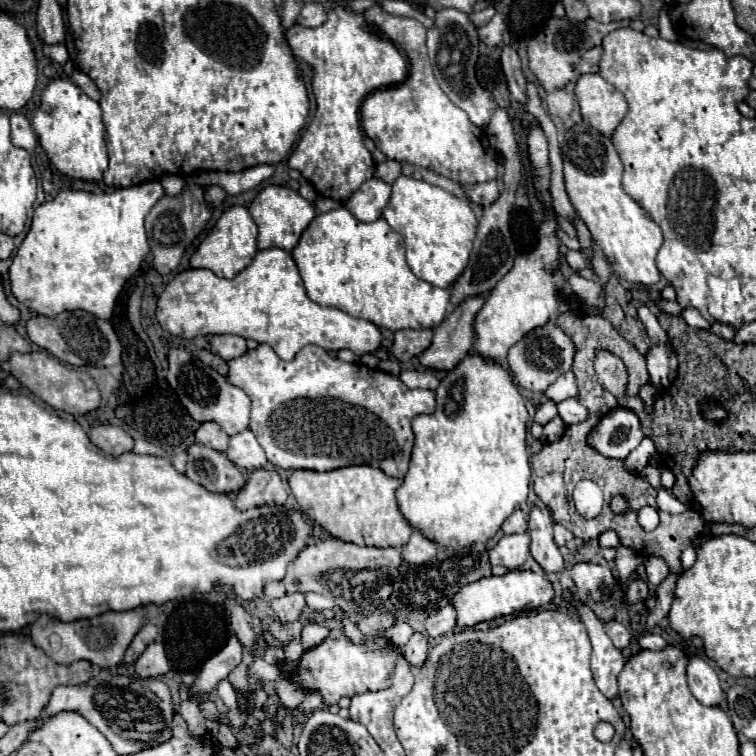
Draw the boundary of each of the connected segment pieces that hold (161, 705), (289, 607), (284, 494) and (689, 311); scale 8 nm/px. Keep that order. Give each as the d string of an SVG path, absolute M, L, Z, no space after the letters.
M100 670L98 676L94 676L88 684L60 686L52 692L52 698L44 712L48 716L54 716L64 710L82 714L108 738L116 754L134 754L144 748L162 744L172 736L174 704L170 698L170 690L162 680L154 678L128 678L112 674L110 670Z
M286 594L284 598L272 600L272 618L278 620L280 624L290 624L296 622L304 610L304 596L302 594Z
M252 470L244 490L238 494L238 508L252 508L256 504L284 504L288 500L288 482L282 480L278 470Z
M686 308L684 312L682 312L682 318L686 320L686 324L688 326L698 326L698 328L704 328L704 330L708 330L710 328L710 322L696 310L696 308Z

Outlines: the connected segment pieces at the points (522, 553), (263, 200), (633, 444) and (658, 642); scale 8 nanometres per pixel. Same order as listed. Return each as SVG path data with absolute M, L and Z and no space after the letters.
M528 532L502 536L500 542L490 550L490 562L494 566L502 564L508 570L516 570L530 556L528 546L530 546L530 534Z
M266 186L264 190L258 192L258 196L250 204L250 214L258 226L258 248L282 248L286 252L292 252L294 246L298 244L304 228L314 220L316 212L314 206L304 200L298 192L284 188L284 186Z
M614 408L588 434L588 446L606 458L626 460L628 454L638 448L642 438L644 434L640 430L638 416L630 410Z
M642 634L638 636L638 644L640 648L648 648L648 650L662 650L666 644L666 640L662 636L656 636L656 634Z

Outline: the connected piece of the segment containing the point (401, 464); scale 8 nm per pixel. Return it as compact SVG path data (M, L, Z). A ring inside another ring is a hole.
M258 344L256 350L250 350L244 356L230 360L228 368L230 370L226 380L232 386L242 388L252 400L250 430L258 438L268 460L276 468L284 470L308 468L326 472L350 464L370 464L384 470L388 476L404 478L410 464L410 452L414 446L414 432L410 428L410 422L418 414L430 414L436 404L432 390L410 390L406 384L400 384L400 378L392 374L386 374L378 368L370 370L364 364L360 364L358 368L358 364L332 358L324 348L318 346L306 346L296 356L296 360L284 362L268 344ZM298 410L302 410L300 414L304 414L304 426L294 420L294 414L298 414ZM298 428L304 432L304 440L298 438L298 434L302 434ZM288 432L294 432L294 436L288 438Z

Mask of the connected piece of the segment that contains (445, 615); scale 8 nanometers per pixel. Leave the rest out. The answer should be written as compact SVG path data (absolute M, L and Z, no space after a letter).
M446 606L434 614L430 614L426 620L424 620L424 630L428 632L428 636L432 638L438 638L438 636L444 636L448 632L452 632L456 628L456 612L452 606Z

